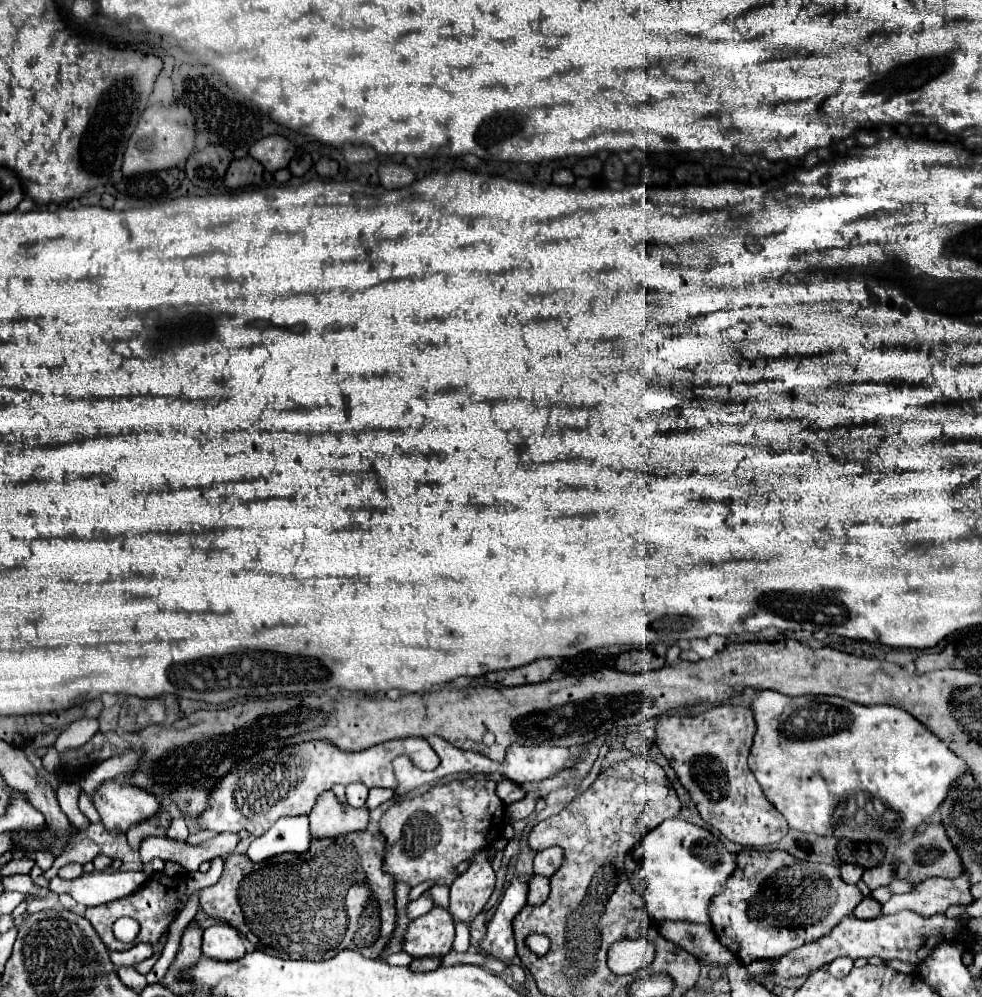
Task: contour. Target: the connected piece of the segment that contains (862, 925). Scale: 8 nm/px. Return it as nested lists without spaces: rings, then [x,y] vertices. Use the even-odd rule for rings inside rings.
[[[902,911],[896,915],[880,915],[876,919],[870,921],[862,921],[856,919],[854,915],[844,917],[830,935],[824,935],[812,943],[806,943],[804,947],[790,951],[788,955],[776,959],[774,963],[774,973],[780,977],[796,977],[796,975],[810,975],[816,969],[822,969],[824,965],[832,963],[836,957],[850,957],[850,959],[858,959],[858,957],[880,957],[880,959],[900,959],[900,961],[908,961],[908,963],[920,963],[924,961],[932,949],[942,943],[942,941],[952,941],[960,939],[960,933],[964,931],[966,923],[960,923],[956,919],[948,919],[944,913],[934,915],[934,917],[920,917],[912,911]]]

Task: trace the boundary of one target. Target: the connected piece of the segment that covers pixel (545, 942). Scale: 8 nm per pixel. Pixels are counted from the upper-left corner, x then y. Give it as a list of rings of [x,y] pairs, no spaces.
[[[534,933],[534,935],[528,937],[528,947],[530,947],[536,955],[546,955],[548,949],[550,949],[550,939],[548,939],[546,935]]]

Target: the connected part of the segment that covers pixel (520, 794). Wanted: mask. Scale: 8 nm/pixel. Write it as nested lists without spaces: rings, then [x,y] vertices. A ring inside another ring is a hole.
[[[502,779],[502,781],[498,783],[498,787],[496,787],[496,793],[498,793],[500,799],[506,803],[506,809],[508,809],[510,803],[516,803],[518,799],[524,799],[524,795],[526,795],[526,791],[524,791],[520,785],[512,783],[510,779]]]

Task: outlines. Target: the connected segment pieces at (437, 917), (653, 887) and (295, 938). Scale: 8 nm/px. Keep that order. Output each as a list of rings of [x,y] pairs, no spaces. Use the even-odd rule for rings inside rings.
[[[434,907],[426,915],[414,919],[406,933],[404,949],[412,957],[442,957],[452,949],[454,919],[446,909]]]
[[[666,819],[640,845],[630,853],[626,871],[632,887],[646,901],[652,919],[710,923],[708,907],[712,897],[724,891],[728,877],[736,869],[736,857],[708,829],[682,819]]]
[[[356,831],[340,835],[338,839],[312,839],[306,855],[286,853],[262,863],[250,863],[246,855],[228,855],[220,881],[200,891],[200,905],[206,915],[234,925],[254,945],[254,949],[276,957],[322,961],[332,959],[338,951],[352,949],[370,959],[378,959],[396,929],[394,877],[384,871],[384,849],[384,835]]]

